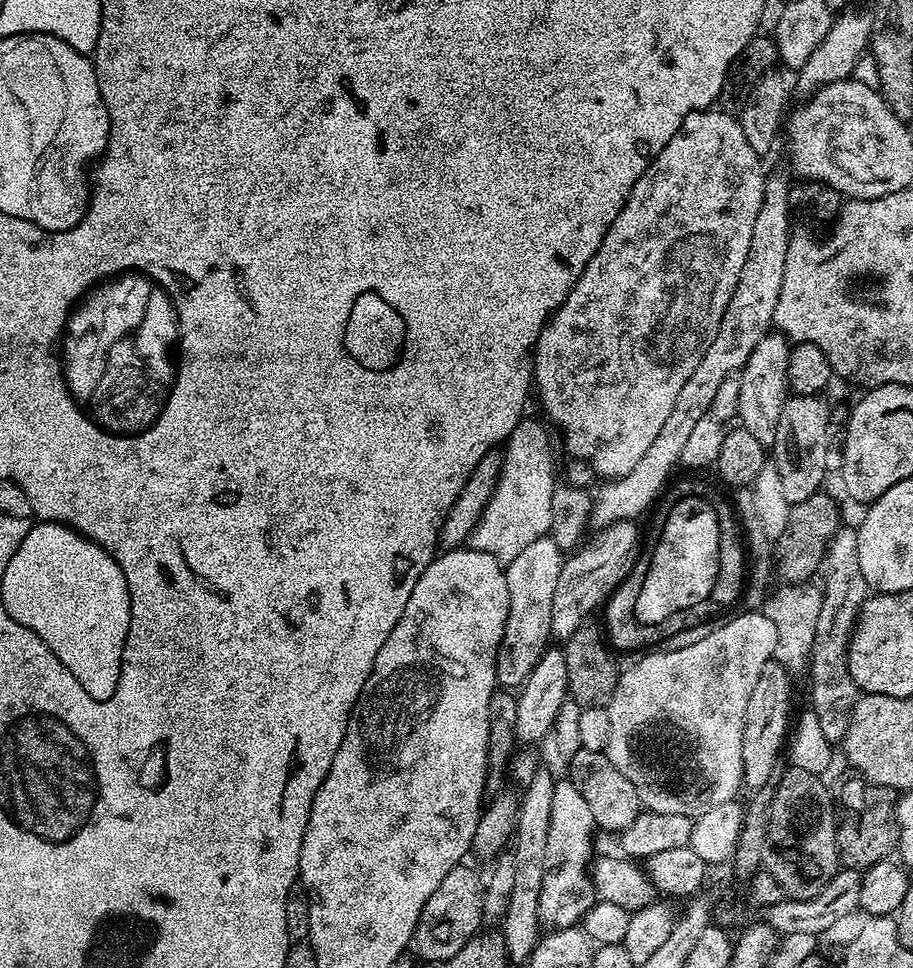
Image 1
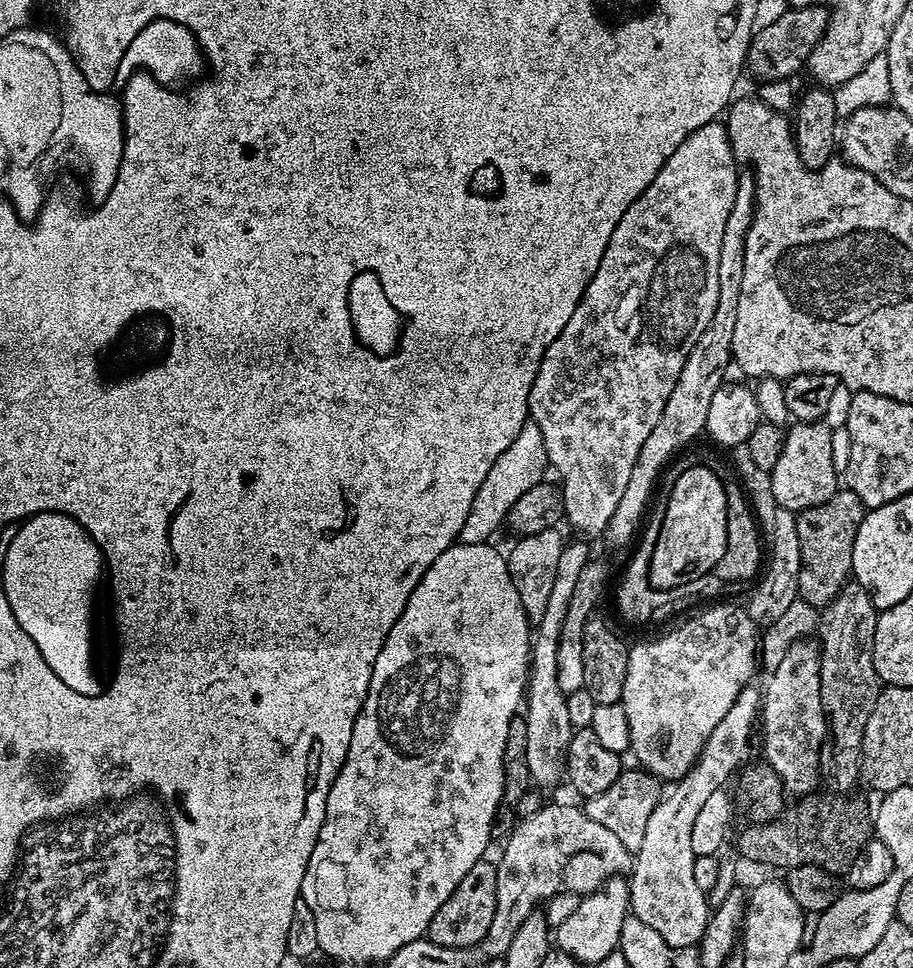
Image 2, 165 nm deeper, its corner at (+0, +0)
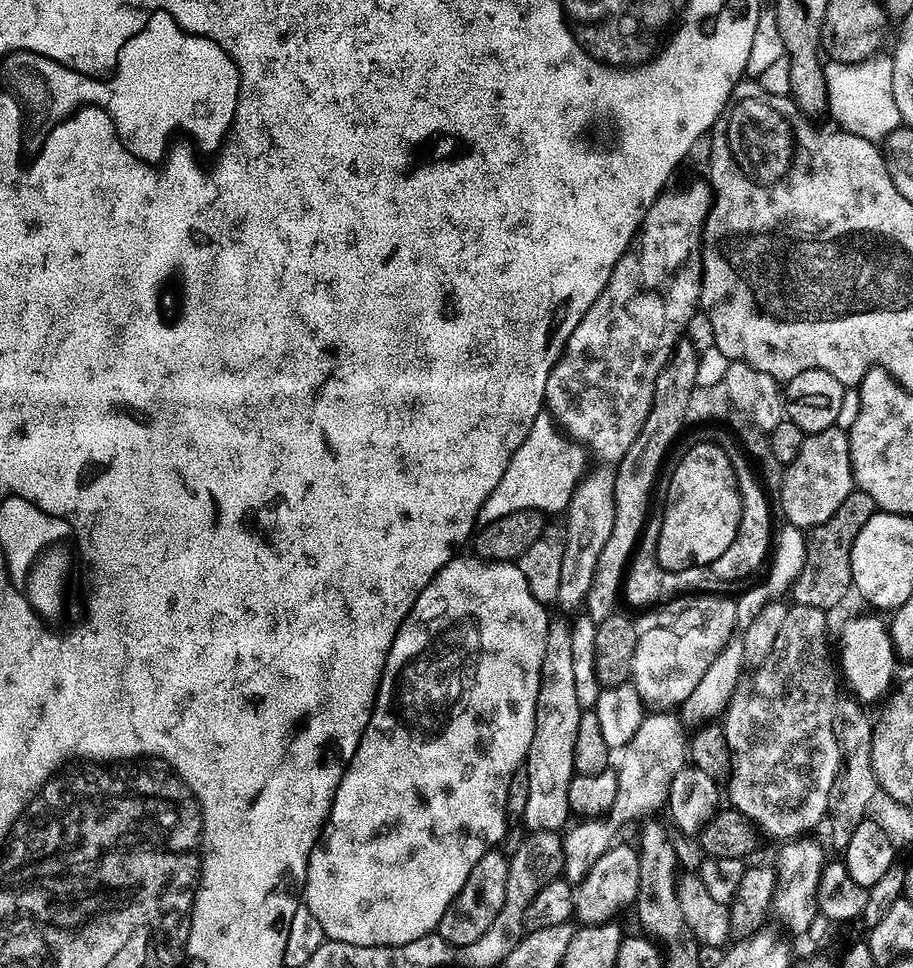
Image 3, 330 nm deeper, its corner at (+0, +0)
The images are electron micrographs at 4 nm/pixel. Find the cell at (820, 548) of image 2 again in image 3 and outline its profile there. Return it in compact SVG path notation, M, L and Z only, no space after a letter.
M854 490L848 495L846 502L842 502L842 506L838 506L838 510L834 510L834 514L826 518L826 522L822 522L807 533L806 562L802 566L802 574L798 574L798 578L792 583L790 589L790 596L793 596L791 599L795 603L831 610L847 598L848 592L850 596L853 591L854 538L858 538L862 526L870 522L870 518L877 510L874 498L870 498L870 494Z

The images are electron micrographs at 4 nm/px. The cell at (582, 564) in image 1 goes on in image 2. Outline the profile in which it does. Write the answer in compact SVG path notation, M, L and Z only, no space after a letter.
M746 168L737 175L734 206L730 210L730 217L727 219L726 231L723 235L722 253L719 255L718 264L718 305L715 307L714 317L711 318L706 330L702 332L701 337L690 350L690 354L687 355L674 389L666 400L666 407L662 410L662 418L658 420L658 425L654 426L649 437L642 444L638 459L634 462L634 467L630 472L625 493L622 494L621 501L618 502L604 530L603 541L607 541L612 546L624 546L635 539L651 503L652 493L664 469L671 463L676 453L689 447L688 444L698 434L701 435L704 432L711 399L714 398L718 388L723 387L728 364L730 368L732 362L732 340L738 293L742 282L745 240L755 209L756 178L751 169Z

